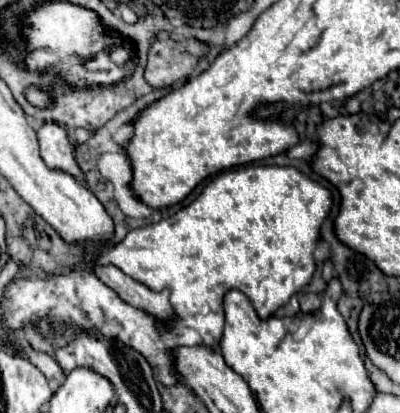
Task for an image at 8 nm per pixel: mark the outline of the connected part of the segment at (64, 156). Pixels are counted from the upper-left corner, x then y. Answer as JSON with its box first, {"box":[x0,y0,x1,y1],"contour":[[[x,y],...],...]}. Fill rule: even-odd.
{"box":[36,122,84,182],"contour":[[[48,122],[36,134],[38,134],[38,144],[40,144],[40,156],[46,162],[46,166],[52,170],[62,170],[74,176],[78,182],[84,182],[84,174],[78,168],[72,154],[68,132],[62,126]]]}

